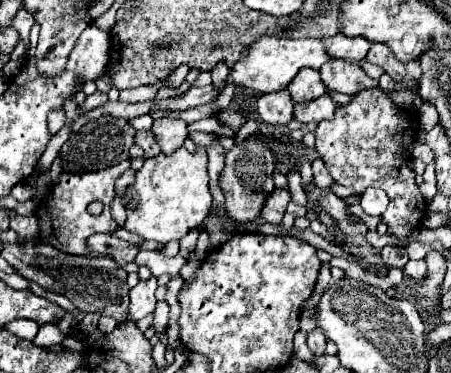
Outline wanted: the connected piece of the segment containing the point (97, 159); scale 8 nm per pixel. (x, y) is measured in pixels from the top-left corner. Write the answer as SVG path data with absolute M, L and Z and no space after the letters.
M105 114L97 120L91 120L81 130L73 132L69 136L69 140L61 146L61 150L59 150L61 168L67 174L83 174L83 172L93 172L93 170L115 166L129 158L129 148L133 144L133 136L135 136L135 130L129 124L129 120L125 120L125 118L115 118L115 116Z

